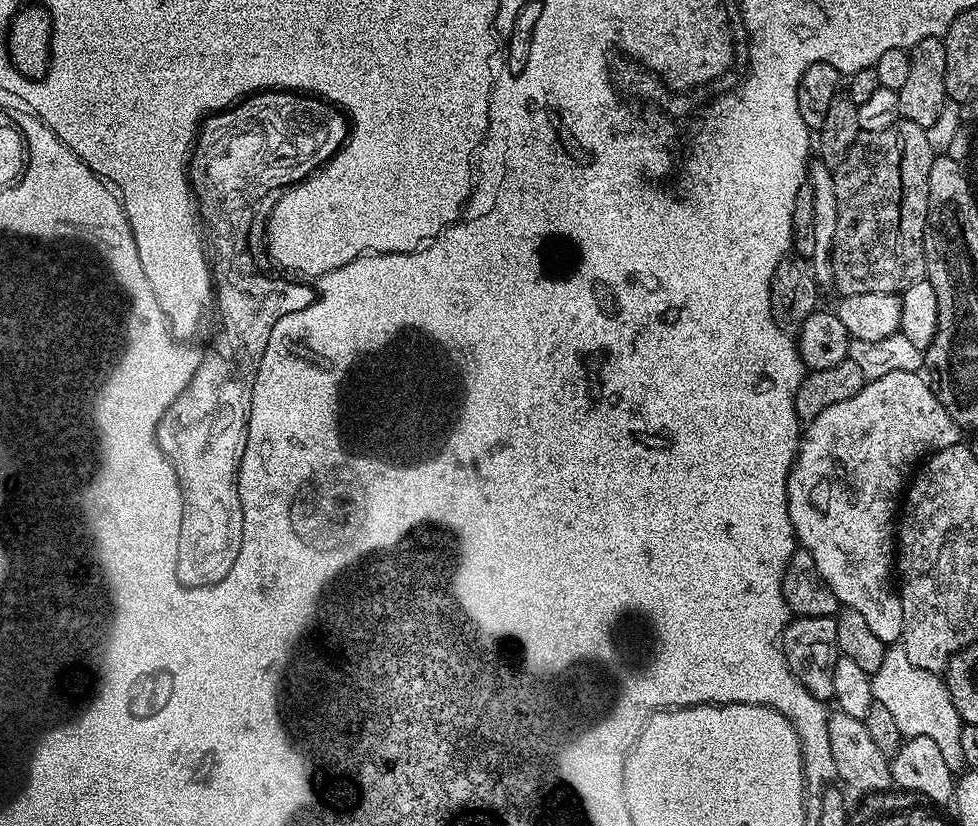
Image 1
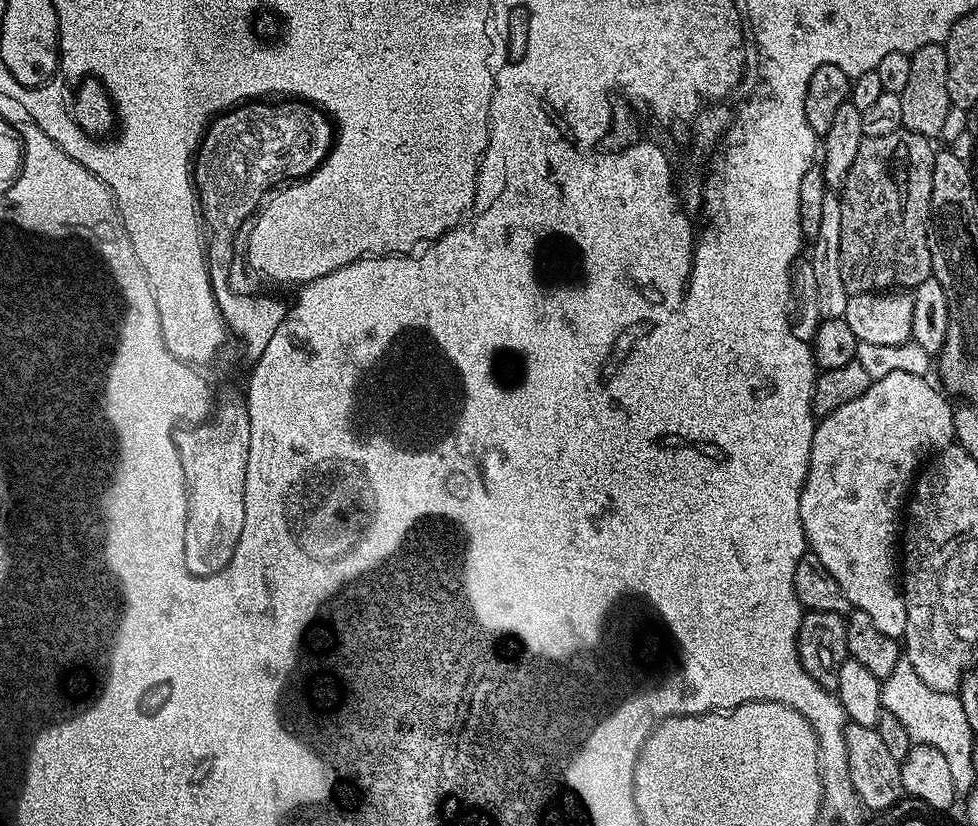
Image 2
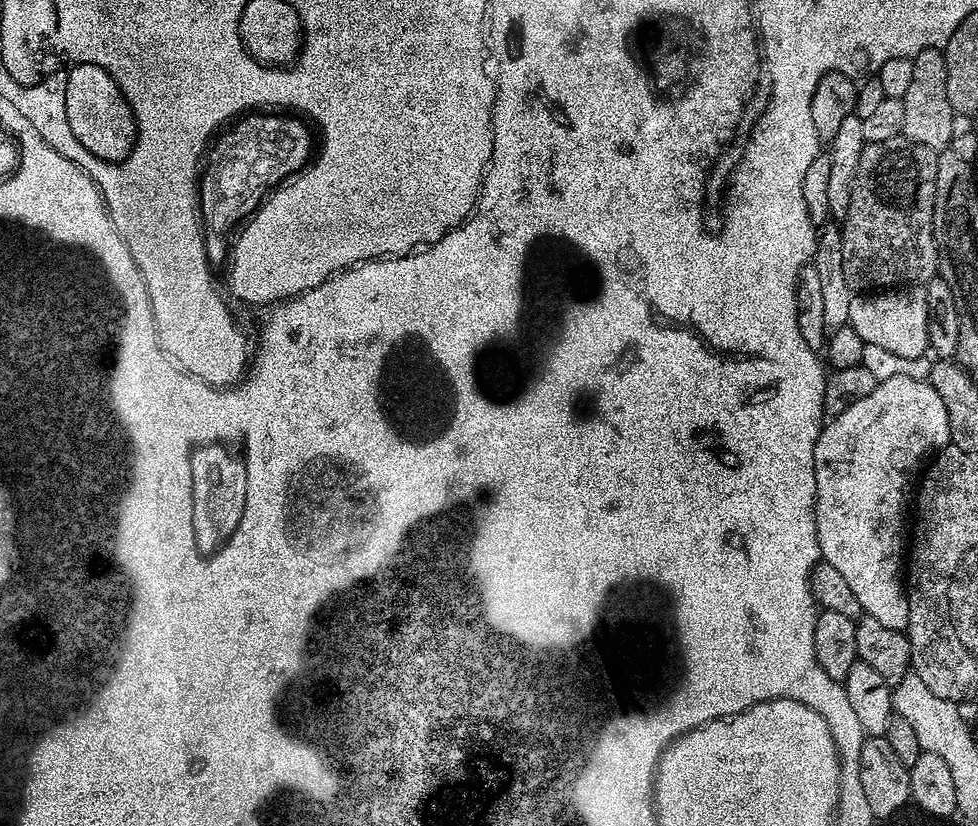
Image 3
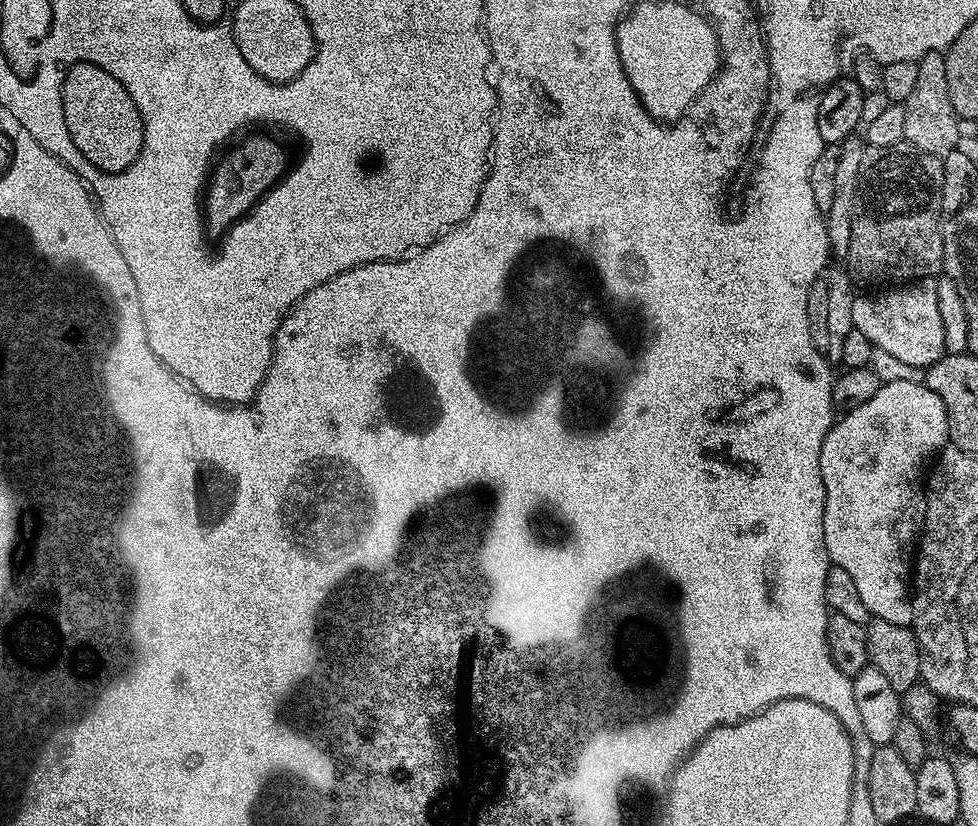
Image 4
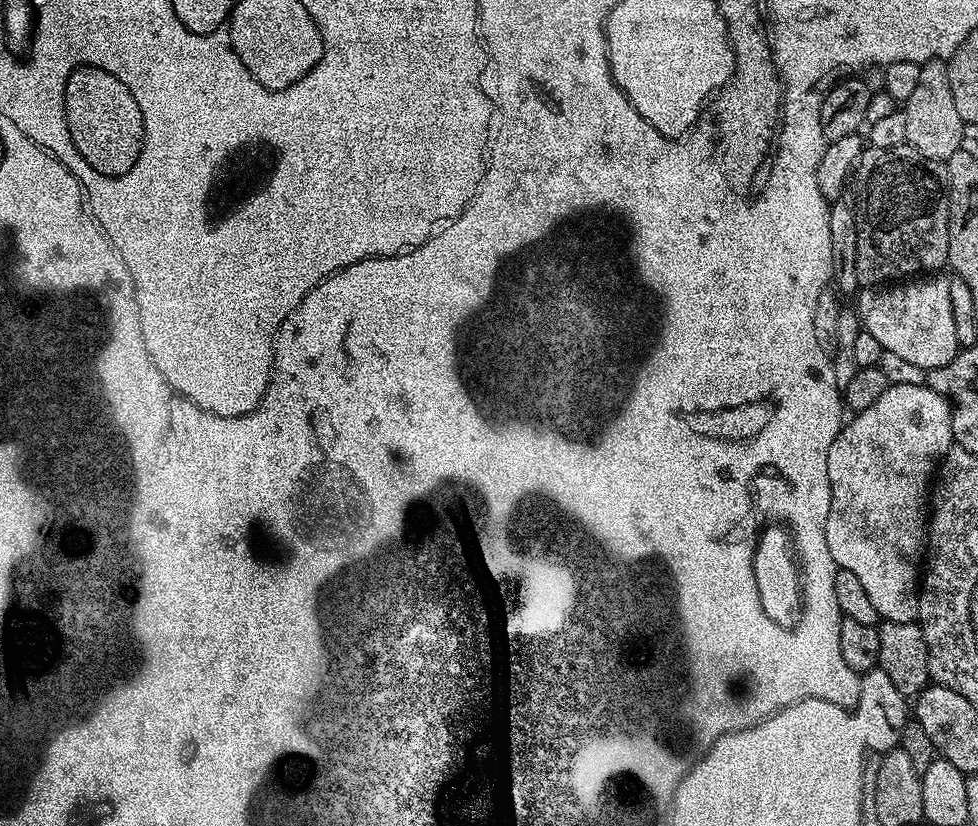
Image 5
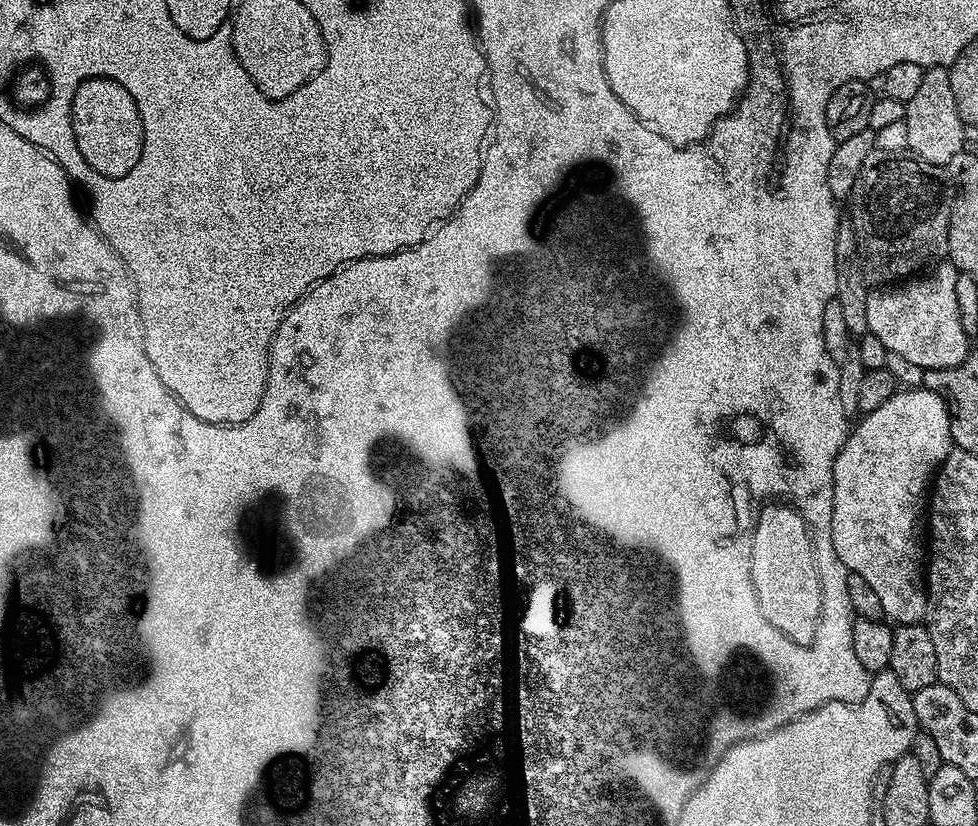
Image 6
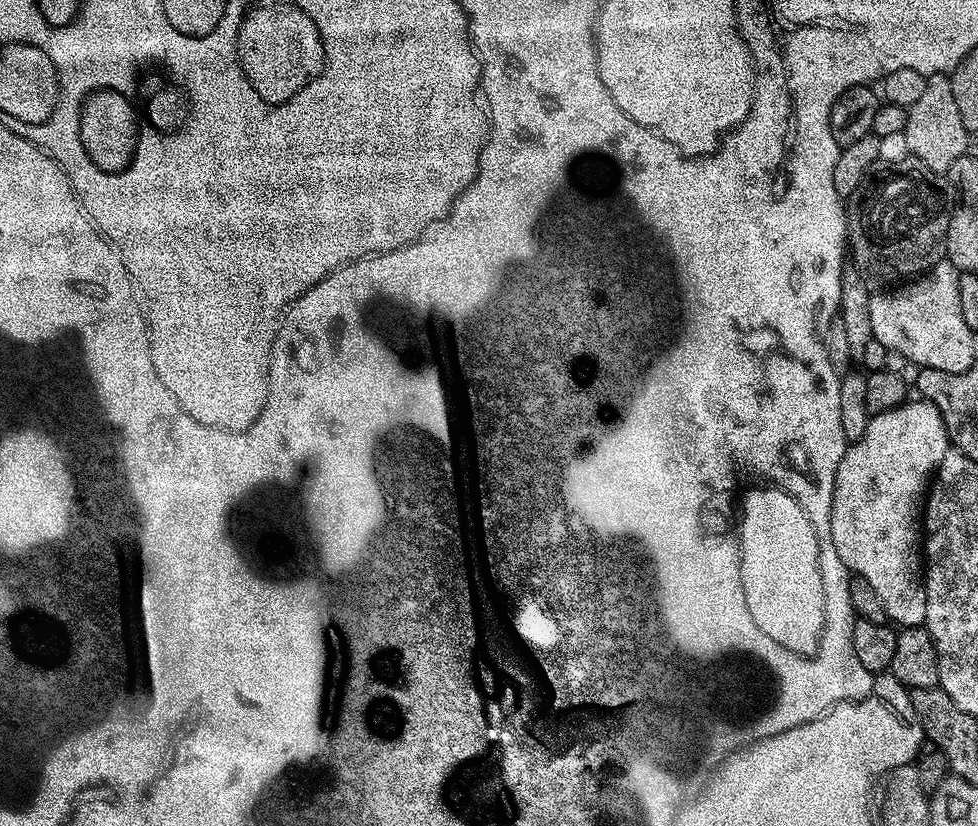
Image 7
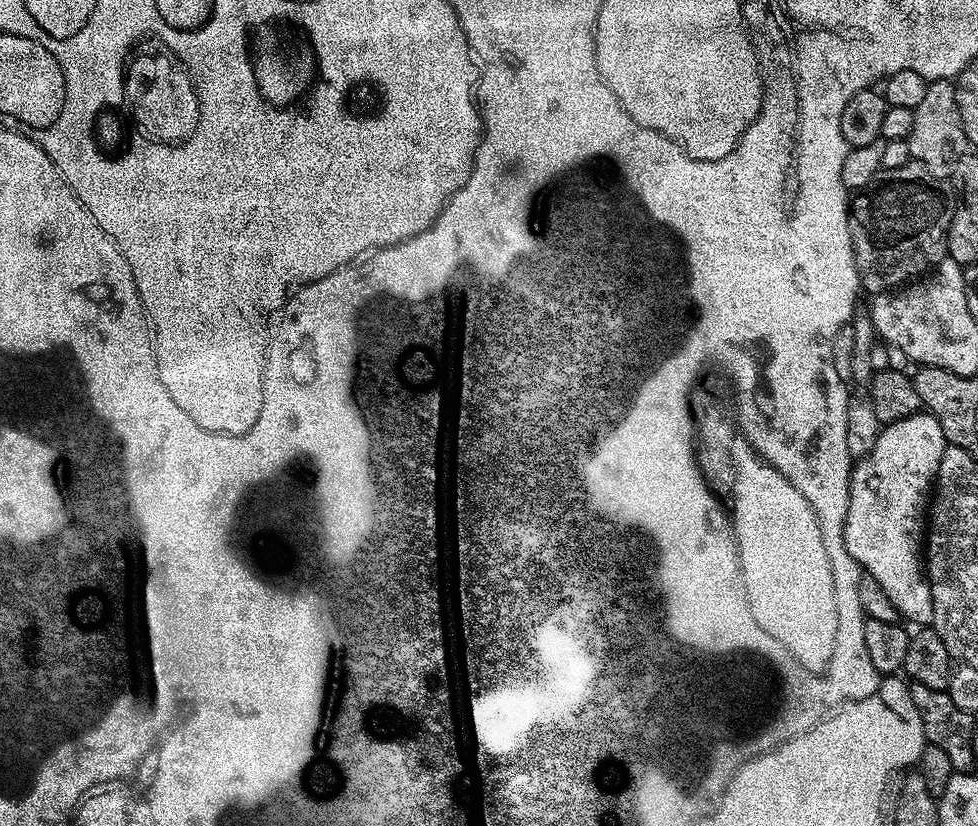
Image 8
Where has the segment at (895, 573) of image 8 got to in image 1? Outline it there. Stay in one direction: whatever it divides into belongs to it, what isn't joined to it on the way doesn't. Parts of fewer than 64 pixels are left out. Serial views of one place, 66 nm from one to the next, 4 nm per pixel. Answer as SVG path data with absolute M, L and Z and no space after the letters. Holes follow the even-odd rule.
M895 372L894 374L882 374L882 378L877 380L867 381L864 388L858 390L858 394L854 394L854 398L846 398L846 402L837 402L835 406L822 410L822 414L818 414L813 420L807 421L800 437L800 448L796 452L796 461L792 464L792 469L788 475L788 513L790 514L792 529L796 531L799 547L809 552L818 576L821 580L824 580L825 586L837 596L839 603L850 610L858 610L858 614L862 614L866 626L870 626L870 631L886 646L895 645L904 634L902 602L900 601L899 591L894 587L893 556L894 537L898 532L896 525L898 509L902 504L901 493L905 491L913 469L929 454L941 452L944 448L949 448L952 444L957 443L958 436L956 434L958 434L957 424L951 420L950 414L943 409L942 402L937 398L931 383L920 372Z

